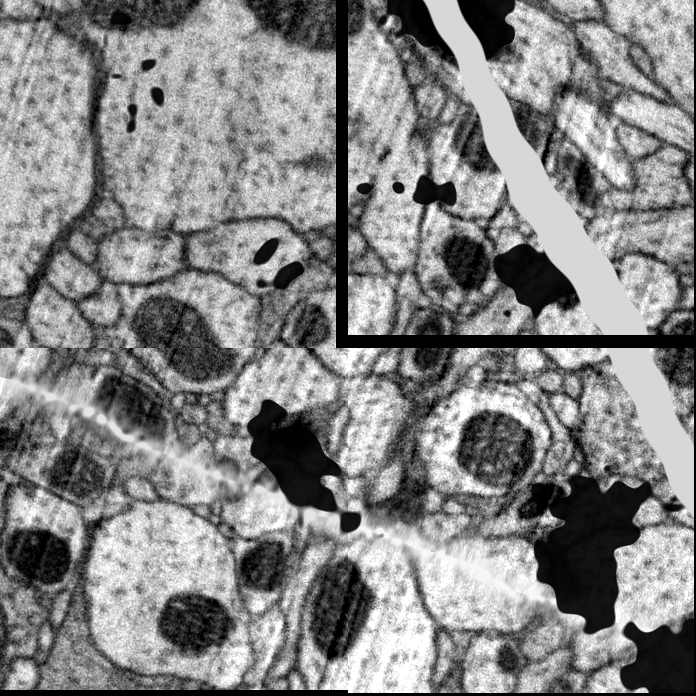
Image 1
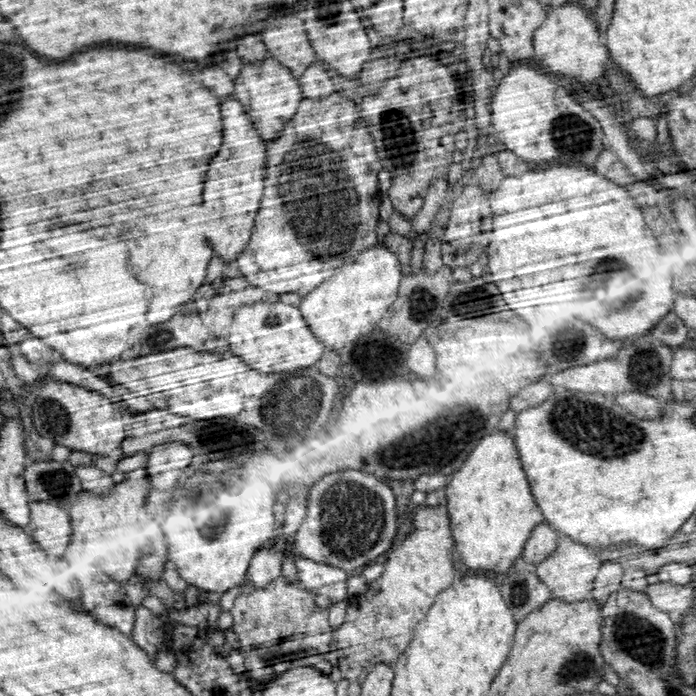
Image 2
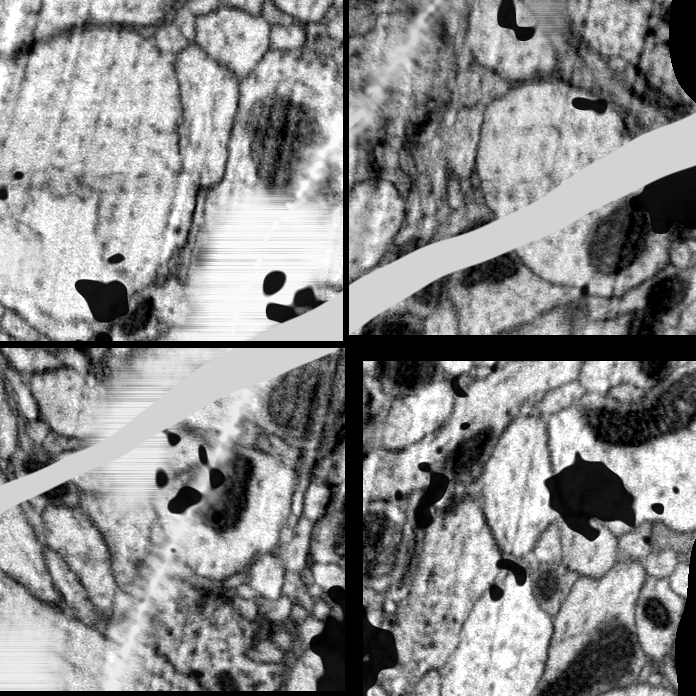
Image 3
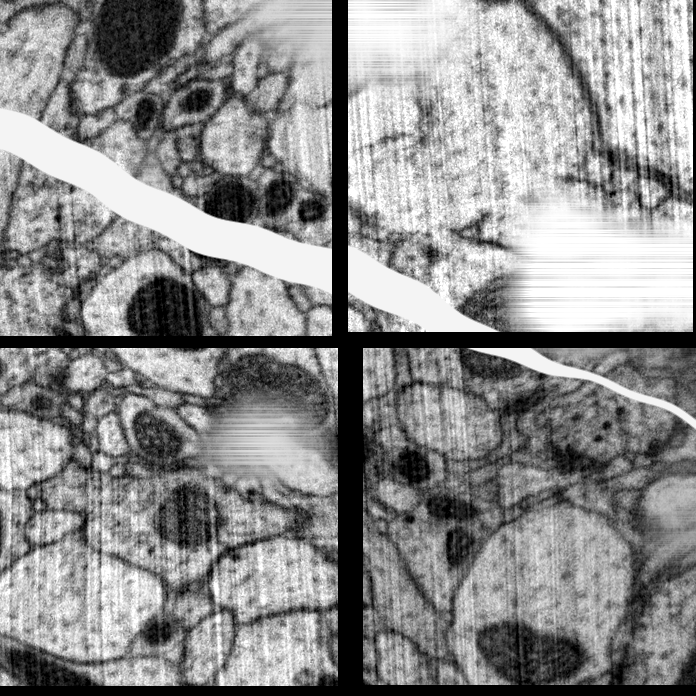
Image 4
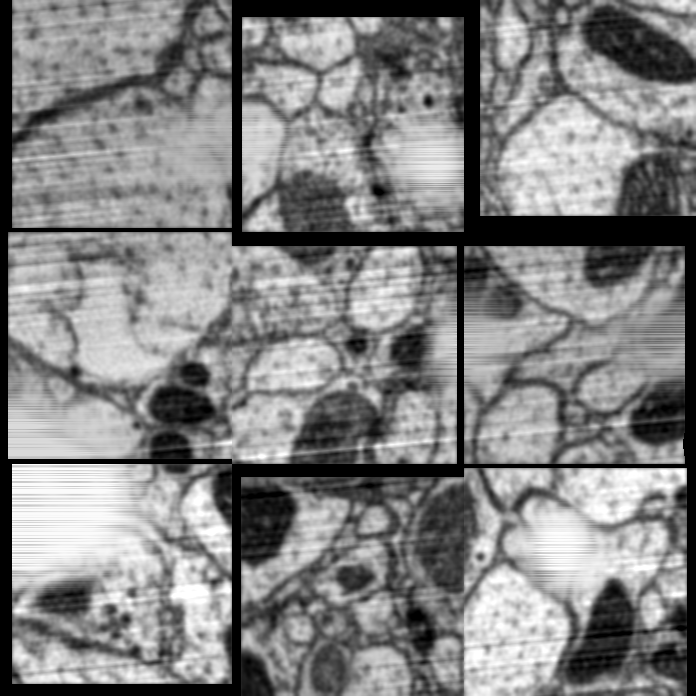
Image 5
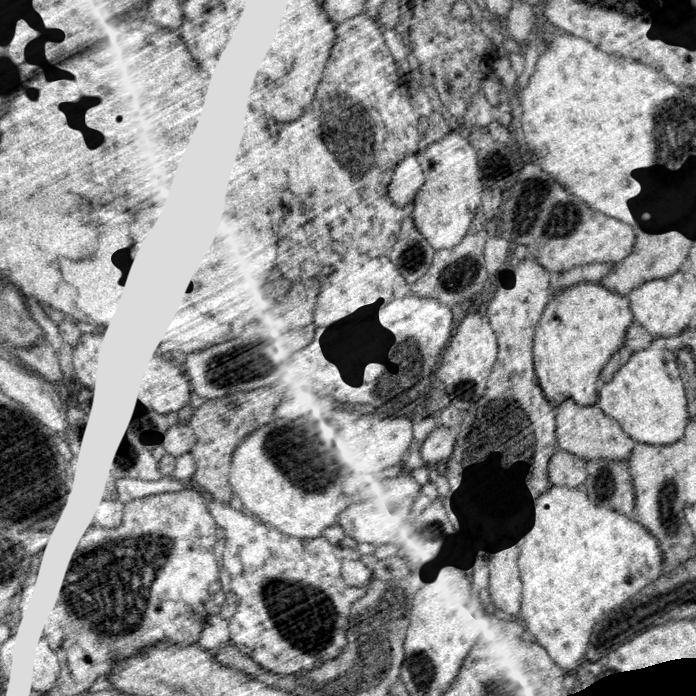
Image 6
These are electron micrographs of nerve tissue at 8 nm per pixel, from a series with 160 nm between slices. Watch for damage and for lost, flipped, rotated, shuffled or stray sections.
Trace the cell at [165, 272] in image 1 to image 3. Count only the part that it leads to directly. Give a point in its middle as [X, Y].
[239, 41]

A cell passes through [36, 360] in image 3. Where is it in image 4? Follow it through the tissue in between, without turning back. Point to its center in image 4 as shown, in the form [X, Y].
[246, 56]

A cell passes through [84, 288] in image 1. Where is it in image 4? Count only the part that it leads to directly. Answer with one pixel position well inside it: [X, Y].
[676, 224]

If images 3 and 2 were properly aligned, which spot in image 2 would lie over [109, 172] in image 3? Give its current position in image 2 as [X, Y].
[147, 201]

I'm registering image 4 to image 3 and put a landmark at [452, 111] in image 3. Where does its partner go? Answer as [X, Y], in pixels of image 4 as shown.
[572, 466]

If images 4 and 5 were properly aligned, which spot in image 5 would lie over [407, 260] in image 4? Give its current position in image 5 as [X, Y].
[235, 316]

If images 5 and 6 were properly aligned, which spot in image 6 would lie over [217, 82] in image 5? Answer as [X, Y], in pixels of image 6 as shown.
[205, 17]

